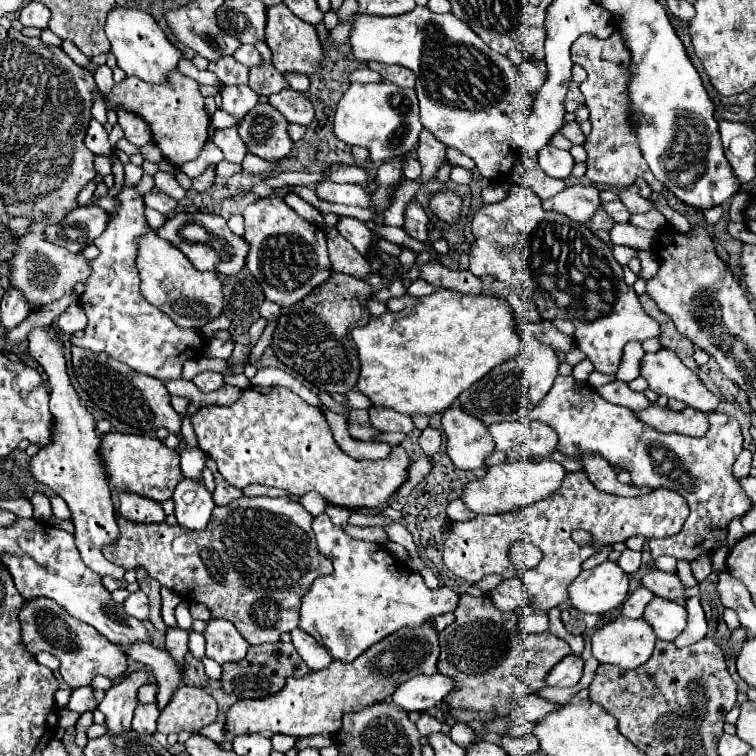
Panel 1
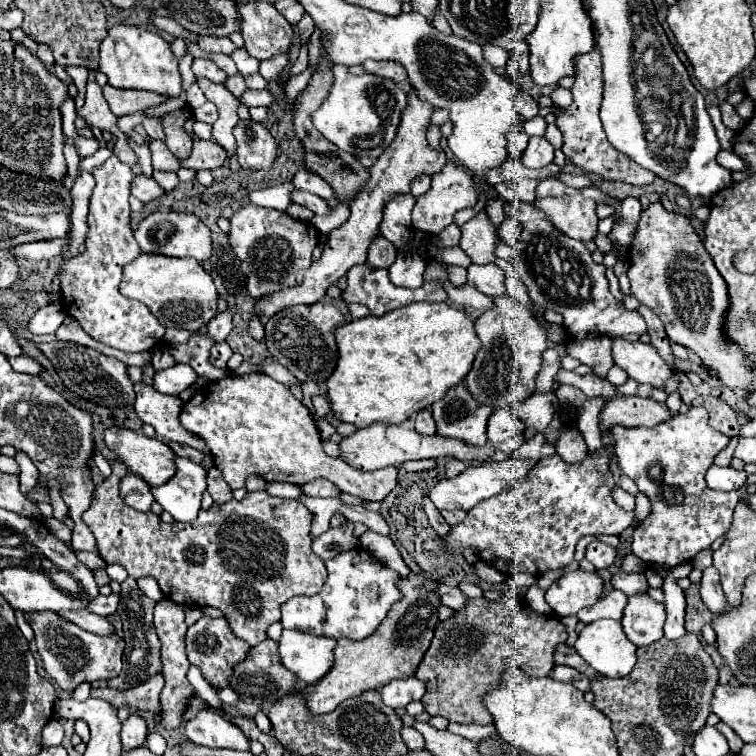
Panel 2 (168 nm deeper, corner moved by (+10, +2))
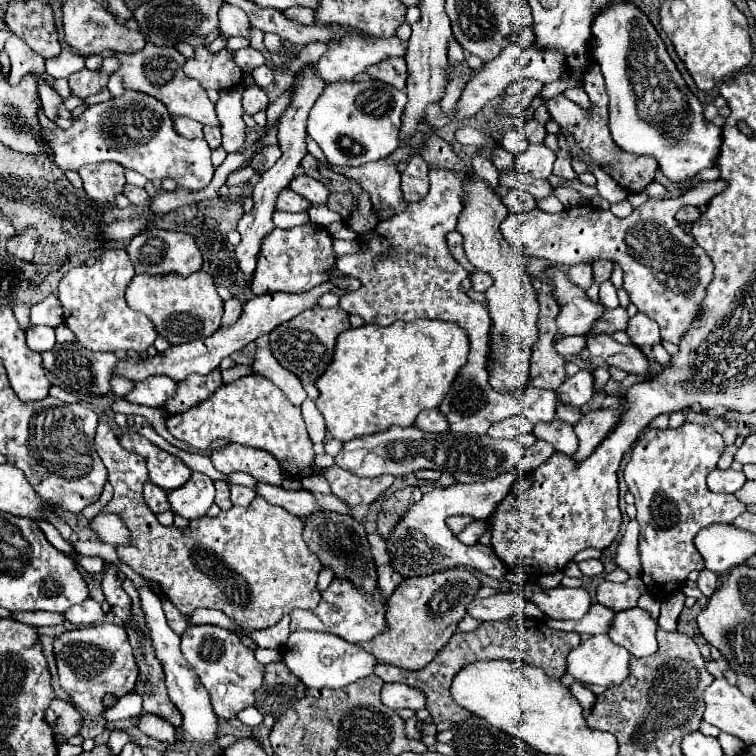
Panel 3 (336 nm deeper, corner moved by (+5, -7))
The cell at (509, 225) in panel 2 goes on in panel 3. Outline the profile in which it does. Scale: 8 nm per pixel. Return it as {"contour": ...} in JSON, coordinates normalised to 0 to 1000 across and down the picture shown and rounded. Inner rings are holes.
{"contour":[[[950,237],[940,242],[919,242],[901,261],[858,263],[827,290],[813,287],[784,271],[747,274],[742,282],[721,282],[713,276],[697,282],[673,282],[663,298],[663,308],[684,329],[689,340],[708,337],[726,343],[731,351],[787,348],[792,343],[811,343],[824,356],[824,382],[835,401],[864,422],[874,435],[874,448],[898,456],[911,427],[925,417],[925,398],[940,374],[943,351],[935,335],[919,316],[901,303],[893,282],[903,271],[934,271],[940,261],[954,255],[962,242]]]}

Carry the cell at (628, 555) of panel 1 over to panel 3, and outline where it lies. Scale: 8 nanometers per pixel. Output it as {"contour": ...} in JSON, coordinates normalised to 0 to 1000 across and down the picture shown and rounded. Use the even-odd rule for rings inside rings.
{"contour":[[[776,739],[776,742],[769,742],[766,745],[766,753],[769,753],[771,761],[787,763],[787,761],[795,761],[798,758],[798,745],[792,739]]]}

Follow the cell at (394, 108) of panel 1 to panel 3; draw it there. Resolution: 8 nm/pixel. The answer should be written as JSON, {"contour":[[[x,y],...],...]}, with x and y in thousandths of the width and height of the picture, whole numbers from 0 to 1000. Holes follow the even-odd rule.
{"contour":[[[462,107],[462,110],[438,110],[430,115],[422,134],[417,134],[409,160],[406,176],[419,187],[427,197],[430,210],[435,218],[480,218],[488,213],[499,213],[515,208],[528,194],[528,173],[530,173],[530,155],[536,147],[538,126],[507,107]],[[459,179],[470,189],[480,194],[478,205],[456,205],[448,197],[448,184]]]}

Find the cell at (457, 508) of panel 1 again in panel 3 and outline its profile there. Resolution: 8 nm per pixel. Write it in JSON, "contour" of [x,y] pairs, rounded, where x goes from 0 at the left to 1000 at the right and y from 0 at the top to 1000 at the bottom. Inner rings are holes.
{"contour":[[[602,681],[602,684],[594,684],[589,692],[591,692],[591,697],[604,708],[604,705],[612,702],[623,689],[628,689],[628,687],[620,684],[620,681]]]}

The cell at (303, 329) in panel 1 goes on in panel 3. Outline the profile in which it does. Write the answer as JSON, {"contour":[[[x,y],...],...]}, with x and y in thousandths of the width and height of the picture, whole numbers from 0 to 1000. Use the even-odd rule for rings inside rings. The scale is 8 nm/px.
{"contour":[[[414,406],[414,409],[396,414],[393,419],[377,425],[374,430],[369,430],[358,438],[356,459],[358,459],[361,472],[377,488],[390,493],[396,501],[419,504],[419,499],[427,496],[427,491],[435,485],[435,480],[440,475],[440,462],[443,462],[446,446],[456,438],[454,419],[462,419],[462,417],[454,414],[448,406],[440,406],[440,409]]]}

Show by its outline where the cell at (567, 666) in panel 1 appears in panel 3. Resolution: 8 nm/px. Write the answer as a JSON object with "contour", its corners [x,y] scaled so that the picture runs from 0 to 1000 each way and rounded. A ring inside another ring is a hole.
{"contour":[[[758,903],[753,911],[755,911],[755,917],[761,919],[761,925],[766,927],[766,933],[769,933],[771,938],[782,938],[782,935],[784,935],[784,930],[787,930],[787,919],[784,919],[774,906]]]}

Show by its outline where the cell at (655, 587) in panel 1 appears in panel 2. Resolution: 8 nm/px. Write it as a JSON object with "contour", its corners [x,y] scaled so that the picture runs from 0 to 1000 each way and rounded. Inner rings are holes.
{"contour":[[[815,757],[810,762],[810,775],[815,780],[823,780],[825,786],[831,788],[839,788],[839,786],[854,786],[857,783],[857,767],[849,757],[839,757],[839,759],[831,759],[831,757]]]}

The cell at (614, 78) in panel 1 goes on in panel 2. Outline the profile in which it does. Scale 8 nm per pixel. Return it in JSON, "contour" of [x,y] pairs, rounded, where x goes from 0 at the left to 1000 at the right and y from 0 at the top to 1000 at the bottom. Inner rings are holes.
{"contour":[[[786,63],[783,69],[765,71],[759,77],[759,90],[762,90],[762,108],[754,119],[759,127],[759,138],[743,153],[735,156],[735,167],[746,177],[743,201],[749,204],[749,209],[757,212],[772,228],[791,230],[799,238],[817,238],[817,241],[831,241],[831,243],[841,243],[841,246],[862,243],[868,235],[862,228],[854,228],[852,222],[839,217],[828,204],[817,201],[802,185],[802,175],[799,175],[794,153],[791,153],[794,135],[796,135],[796,114],[799,114],[796,111],[796,69],[791,63]]]}

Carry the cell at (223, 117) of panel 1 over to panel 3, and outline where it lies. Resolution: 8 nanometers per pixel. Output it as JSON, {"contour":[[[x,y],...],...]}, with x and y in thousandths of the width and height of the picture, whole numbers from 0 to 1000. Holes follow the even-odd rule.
{"contour":[[[168,118],[160,128],[115,142],[91,171],[73,173],[54,168],[54,187],[62,192],[65,205],[73,208],[73,218],[83,226],[104,226],[115,216],[152,213],[200,239],[226,234],[237,247],[253,253],[274,247],[284,226],[276,192],[269,184],[245,184],[231,176],[221,142],[210,131],[176,118]]]}

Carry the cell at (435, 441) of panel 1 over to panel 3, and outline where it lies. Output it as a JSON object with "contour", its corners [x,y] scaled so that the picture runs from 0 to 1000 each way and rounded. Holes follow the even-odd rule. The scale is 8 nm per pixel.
{"contour":[[[581,541],[557,544],[549,554],[549,562],[560,570],[567,570],[567,573],[589,573],[594,567],[594,560]]]}

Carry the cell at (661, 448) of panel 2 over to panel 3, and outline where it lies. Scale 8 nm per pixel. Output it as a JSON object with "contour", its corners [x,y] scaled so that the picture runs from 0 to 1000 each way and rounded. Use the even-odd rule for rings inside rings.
{"contour":[[[906,557],[896,567],[858,567],[840,586],[835,610],[827,618],[827,639],[840,657],[848,726],[848,769],[872,792],[896,782],[914,755],[933,753],[930,737],[917,721],[925,700],[943,692],[967,692],[985,668],[972,655],[940,652],[933,642],[935,628],[948,618],[959,594],[956,578],[938,562]]]}

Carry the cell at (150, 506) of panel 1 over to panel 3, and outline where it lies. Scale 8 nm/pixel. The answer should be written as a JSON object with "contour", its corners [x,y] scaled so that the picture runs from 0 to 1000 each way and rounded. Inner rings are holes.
{"contour":[[[194,639],[192,642],[192,663],[200,671],[200,676],[205,676],[205,679],[213,679],[213,676],[224,676],[226,673],[226,668],[221,663],[221,649],[218,647],[210,647],[202,639]]]}

